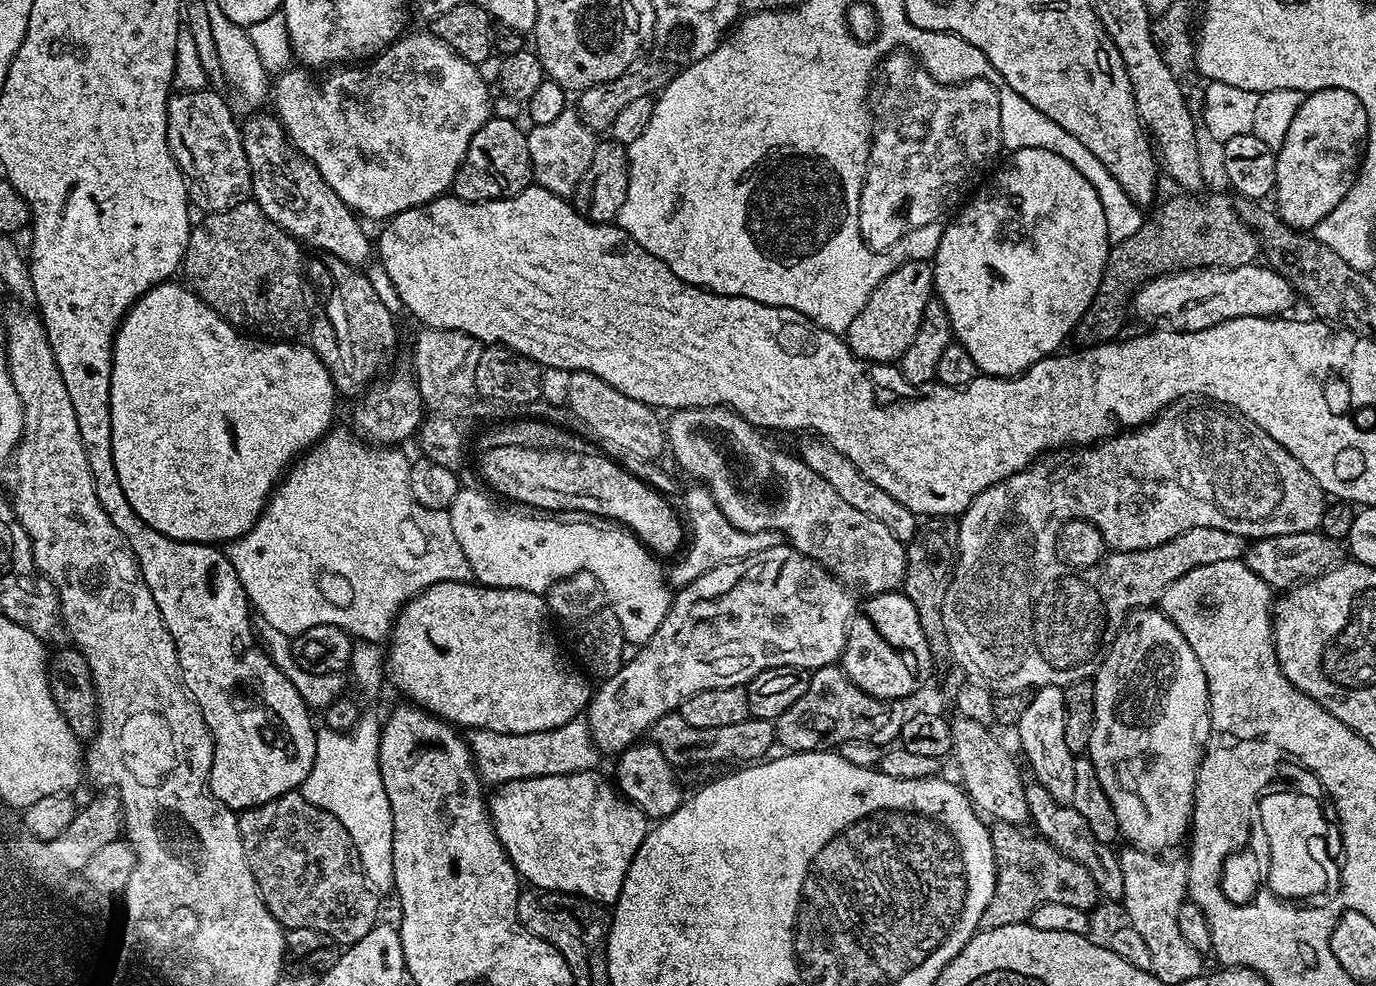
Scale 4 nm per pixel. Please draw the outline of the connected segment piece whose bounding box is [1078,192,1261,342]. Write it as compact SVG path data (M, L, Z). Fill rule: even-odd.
M1212 192L1209 196L1205 194L1179 194L1180 196L1172 196L1156 214L1151 218L1145 219L1144 225L1138 229L1134 234L1130 234L1130 238L1126 238L1122 242L1112 244L1108 250L1108 257L1106 258L1106 266L1102 274L1102 282L1098 286L1098 290L1094 294L1094 298L1090 302L1090 306L1086 310L1086 314L1081 318L1078 325L1078 332L1084 336L1096 336L1092 338L1099 338L1104 342L1112 342L1121 335L1120 331L1124 328L1124 319L1130 316L1130 305L1133 303L1136 292L1148 281L1155 280L1158 276L1167 276L1173 272L1182 272L1185 270L1195 270L1197 268L1237 268L1238 266L1246 266L1253 263L1261 255L1260 243L1256 235L1250 230L1250 226L1246 226L1246 222L1242 222L1242 218L1236 213L1236 205L1231 195L1223 196L1220 192Z

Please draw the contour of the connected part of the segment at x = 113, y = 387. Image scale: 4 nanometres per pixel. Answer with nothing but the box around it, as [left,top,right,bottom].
[110,282,338,546]

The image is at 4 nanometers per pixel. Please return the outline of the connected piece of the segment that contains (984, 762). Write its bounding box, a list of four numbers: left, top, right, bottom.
[950,715,1030,826]

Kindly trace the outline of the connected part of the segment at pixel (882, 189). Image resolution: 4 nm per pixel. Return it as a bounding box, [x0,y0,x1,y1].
[858,50,1002,252]

